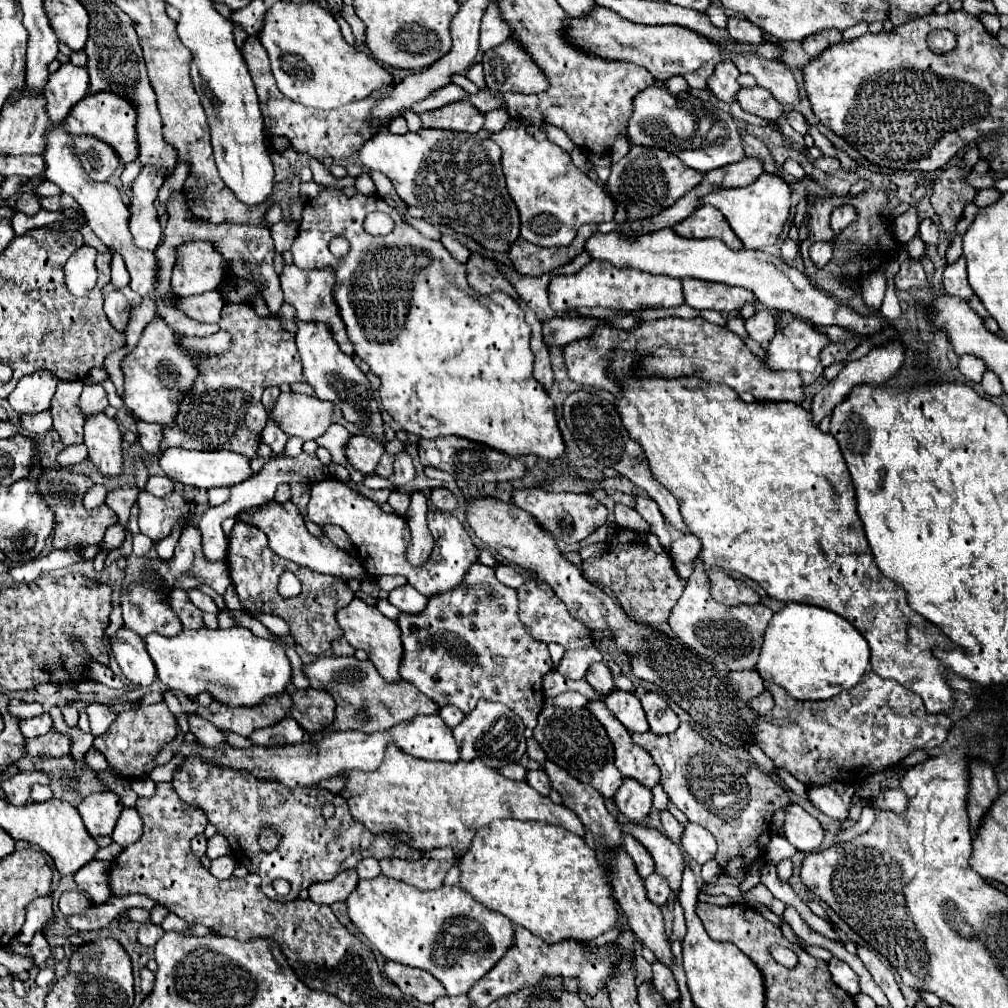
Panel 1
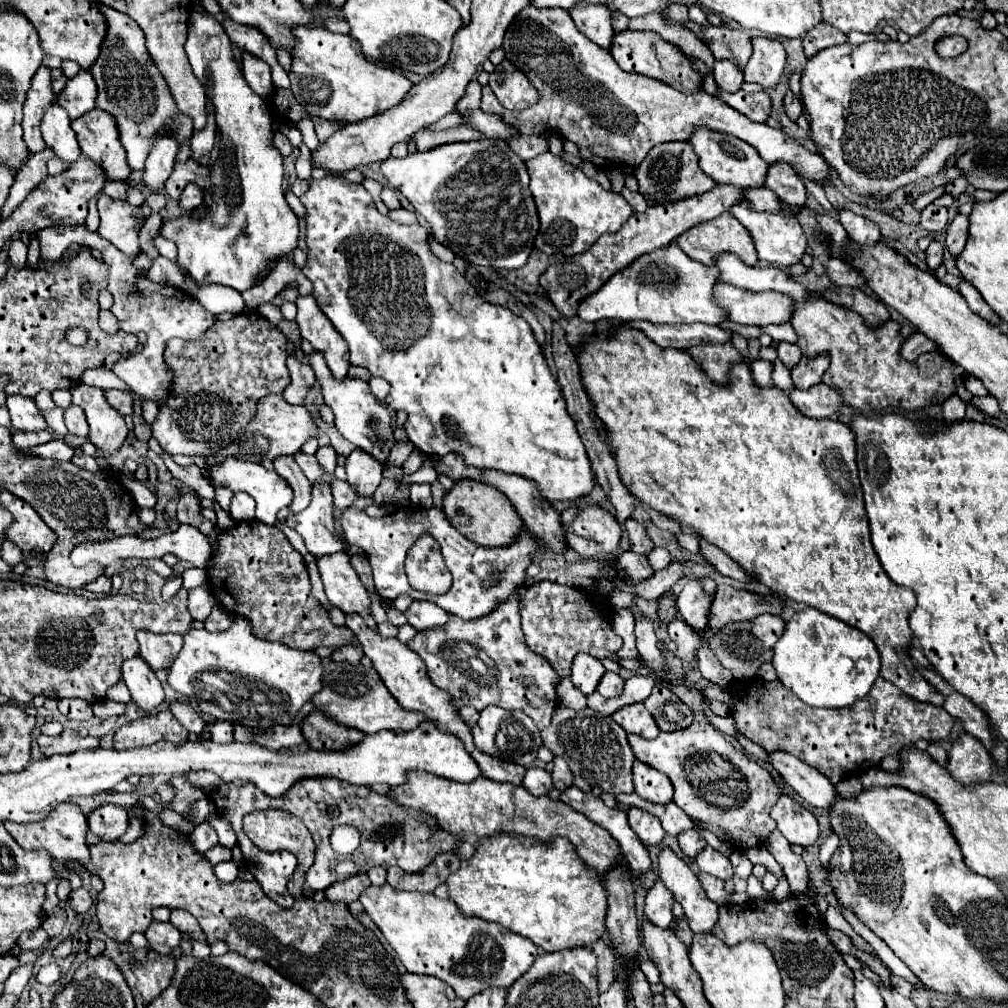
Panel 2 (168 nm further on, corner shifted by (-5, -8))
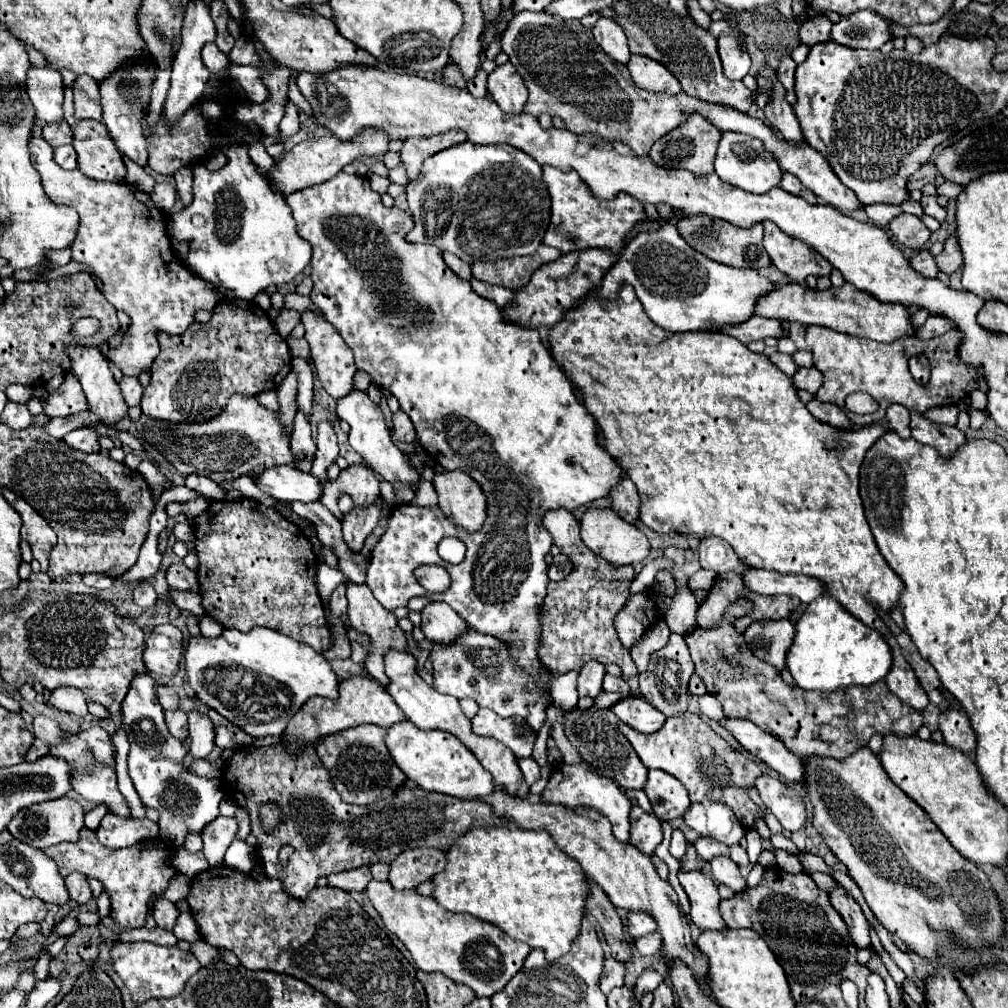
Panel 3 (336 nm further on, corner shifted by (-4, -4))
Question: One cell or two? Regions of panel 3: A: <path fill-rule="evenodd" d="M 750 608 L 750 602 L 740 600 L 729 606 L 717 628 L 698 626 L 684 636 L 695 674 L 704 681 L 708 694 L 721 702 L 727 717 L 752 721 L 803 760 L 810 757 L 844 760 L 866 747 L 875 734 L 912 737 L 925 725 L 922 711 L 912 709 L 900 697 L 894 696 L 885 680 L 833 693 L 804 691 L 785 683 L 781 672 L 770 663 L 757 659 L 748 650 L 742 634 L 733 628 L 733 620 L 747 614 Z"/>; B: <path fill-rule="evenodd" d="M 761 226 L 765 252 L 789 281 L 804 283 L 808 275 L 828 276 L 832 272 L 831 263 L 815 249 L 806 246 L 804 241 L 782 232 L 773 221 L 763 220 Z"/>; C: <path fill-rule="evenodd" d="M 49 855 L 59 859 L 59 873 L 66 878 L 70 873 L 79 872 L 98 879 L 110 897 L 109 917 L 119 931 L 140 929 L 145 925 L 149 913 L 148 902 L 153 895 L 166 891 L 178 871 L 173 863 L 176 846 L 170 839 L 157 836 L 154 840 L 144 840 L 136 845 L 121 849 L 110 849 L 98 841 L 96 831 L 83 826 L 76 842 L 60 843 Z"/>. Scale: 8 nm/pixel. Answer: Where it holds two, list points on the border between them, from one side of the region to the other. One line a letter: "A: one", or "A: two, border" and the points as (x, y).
A: one
B: one
C: one

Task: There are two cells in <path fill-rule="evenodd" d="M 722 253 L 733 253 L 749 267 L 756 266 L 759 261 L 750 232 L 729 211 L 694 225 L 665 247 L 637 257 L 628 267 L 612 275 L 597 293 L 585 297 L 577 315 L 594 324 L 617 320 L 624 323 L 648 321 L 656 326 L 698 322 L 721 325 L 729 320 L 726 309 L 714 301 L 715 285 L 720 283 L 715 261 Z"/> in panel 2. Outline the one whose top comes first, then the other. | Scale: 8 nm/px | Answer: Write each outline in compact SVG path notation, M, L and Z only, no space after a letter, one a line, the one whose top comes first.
M725 211L725 213L718 215L714 219L710 219L710 221L694 225L694 227L678 236L677 242L680 249L688 257L704 265L711 266L715 264L715 261L722 253L733 253L735 257L738 257L742 263L749 265L749 267L756 266L759 261L758 252L756 252L756 246L754 246L750 232L729 211Z
M673 240L665 247L658 247L653 251L640 255L628 267L612 275L597 293L585 297L578 307L578 317L594 324L603 320L617 320L629 323L633 321L648 321L659 326L664 324L698 324L721 325L728 321L728 312L714 301L715 285L719 284L719 270L715 264L704 265L694 261L680 249L677 240Z

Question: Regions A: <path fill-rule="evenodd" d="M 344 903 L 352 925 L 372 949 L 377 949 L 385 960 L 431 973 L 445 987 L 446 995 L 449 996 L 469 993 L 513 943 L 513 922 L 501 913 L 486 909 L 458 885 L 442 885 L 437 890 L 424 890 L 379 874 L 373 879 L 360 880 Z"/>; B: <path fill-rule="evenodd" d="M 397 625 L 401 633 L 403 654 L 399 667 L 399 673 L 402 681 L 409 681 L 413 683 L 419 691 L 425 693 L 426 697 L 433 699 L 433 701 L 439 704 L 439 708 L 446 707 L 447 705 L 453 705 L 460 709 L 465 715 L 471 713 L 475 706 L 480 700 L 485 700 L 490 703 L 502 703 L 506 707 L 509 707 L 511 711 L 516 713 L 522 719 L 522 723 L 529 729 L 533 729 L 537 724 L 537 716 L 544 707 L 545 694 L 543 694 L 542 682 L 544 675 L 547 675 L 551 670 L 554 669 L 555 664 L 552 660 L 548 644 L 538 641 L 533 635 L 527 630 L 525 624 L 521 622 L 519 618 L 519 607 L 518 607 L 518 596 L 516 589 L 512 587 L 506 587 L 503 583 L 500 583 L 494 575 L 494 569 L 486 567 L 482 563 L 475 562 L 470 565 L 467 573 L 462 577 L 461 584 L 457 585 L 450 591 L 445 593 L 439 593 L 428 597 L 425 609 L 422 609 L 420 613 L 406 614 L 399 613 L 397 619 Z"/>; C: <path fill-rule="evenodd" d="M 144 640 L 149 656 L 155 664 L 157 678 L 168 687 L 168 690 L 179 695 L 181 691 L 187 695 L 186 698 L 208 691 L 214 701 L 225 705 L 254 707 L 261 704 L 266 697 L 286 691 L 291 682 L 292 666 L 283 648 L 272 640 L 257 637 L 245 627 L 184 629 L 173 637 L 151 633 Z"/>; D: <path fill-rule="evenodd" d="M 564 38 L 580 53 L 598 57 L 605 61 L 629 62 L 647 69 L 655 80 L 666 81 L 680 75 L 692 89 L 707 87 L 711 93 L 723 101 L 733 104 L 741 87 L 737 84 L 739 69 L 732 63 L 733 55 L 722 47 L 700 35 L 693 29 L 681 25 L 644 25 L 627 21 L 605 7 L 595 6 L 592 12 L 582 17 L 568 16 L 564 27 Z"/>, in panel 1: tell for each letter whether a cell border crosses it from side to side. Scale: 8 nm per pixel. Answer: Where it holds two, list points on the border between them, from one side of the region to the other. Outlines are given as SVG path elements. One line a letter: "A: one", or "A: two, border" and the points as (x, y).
A: one
B: one
C: one
D: two, border (731, 61), (725, 60), (719, 63), (706, 80), (706, 86)

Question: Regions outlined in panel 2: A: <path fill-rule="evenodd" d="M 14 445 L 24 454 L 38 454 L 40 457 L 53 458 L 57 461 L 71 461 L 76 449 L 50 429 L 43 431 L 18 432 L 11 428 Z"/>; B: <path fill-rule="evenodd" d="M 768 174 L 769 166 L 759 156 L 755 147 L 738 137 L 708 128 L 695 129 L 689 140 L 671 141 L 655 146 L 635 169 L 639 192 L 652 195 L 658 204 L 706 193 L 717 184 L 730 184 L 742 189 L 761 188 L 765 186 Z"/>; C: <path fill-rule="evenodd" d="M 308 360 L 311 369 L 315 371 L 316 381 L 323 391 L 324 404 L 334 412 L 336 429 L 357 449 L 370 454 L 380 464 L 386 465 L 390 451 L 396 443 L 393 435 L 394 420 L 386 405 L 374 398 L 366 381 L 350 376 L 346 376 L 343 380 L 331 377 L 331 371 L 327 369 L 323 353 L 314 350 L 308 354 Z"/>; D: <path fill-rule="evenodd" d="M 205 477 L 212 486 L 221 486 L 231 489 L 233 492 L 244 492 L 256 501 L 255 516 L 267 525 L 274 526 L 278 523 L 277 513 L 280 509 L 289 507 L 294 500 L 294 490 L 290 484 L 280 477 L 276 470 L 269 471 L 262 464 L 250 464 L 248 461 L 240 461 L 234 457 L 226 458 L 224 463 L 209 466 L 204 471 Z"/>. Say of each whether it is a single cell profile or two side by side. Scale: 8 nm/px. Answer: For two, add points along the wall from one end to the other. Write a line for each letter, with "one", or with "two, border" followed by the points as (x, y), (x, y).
A: two, border (56, 435), (43, 444), (28, 447), (22, 451)
B: two, border (689, 140), (688, 142), (697, 155), (699, 166), (717, 183)
C: one
D: one

